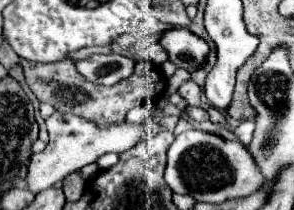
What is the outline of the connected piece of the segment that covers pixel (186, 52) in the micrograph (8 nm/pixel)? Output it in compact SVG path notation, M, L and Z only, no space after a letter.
M171 28L165 30L159 38L159 44L165 48L169 60L175 66L181 66L189 72L201 68L209 54L209 46L203 38L189 32L189 28Z

